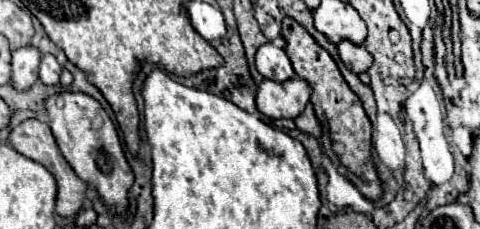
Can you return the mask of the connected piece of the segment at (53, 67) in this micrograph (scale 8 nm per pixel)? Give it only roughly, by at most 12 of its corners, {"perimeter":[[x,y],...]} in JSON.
{"perimeter":[[45,54],[39,66],[39,80],[57,86],[63,68],[55,56]]}

